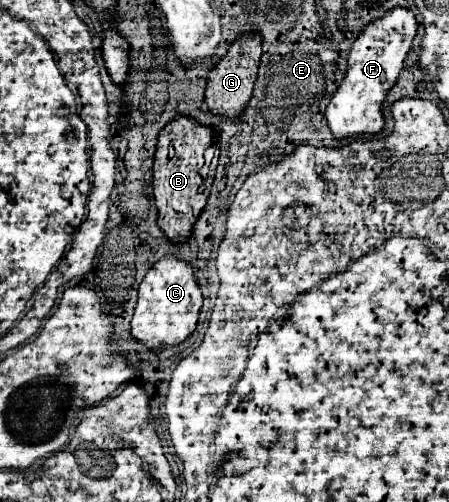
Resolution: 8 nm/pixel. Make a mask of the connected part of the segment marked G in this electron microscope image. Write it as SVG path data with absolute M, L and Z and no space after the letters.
M250 34L250 36L240 36L230 48L228 54L218 62L216 68L210 70L208 74L208 86L206 86L206 106L212 114L218 114L222 118L238 120L246 108L246 104L252 98L254 82L258 76L258 64L260 64L260 50L262 38L260 34Z

